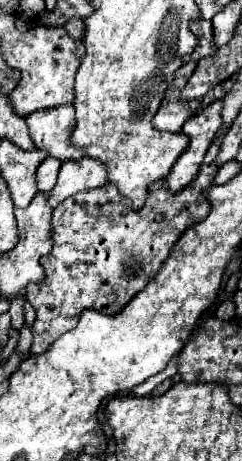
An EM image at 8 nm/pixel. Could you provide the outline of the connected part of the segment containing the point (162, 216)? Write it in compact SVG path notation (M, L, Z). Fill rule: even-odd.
M220 128L200 164L196 180L180 194L168 194L162 180L150 188L144 206L132 212L130 200L116 186L106 184L98 190L74 194L52 212L52 252L40 258L44 280L40 286L30 286L26 294L26 300L36 310L32 354L46 352L56 338L76 328L82 310L90 308L106 316L118 314L152 280L188 222L198 222L210 212L204 190L210 188L216 176L214 158L224 132L226 128Z

